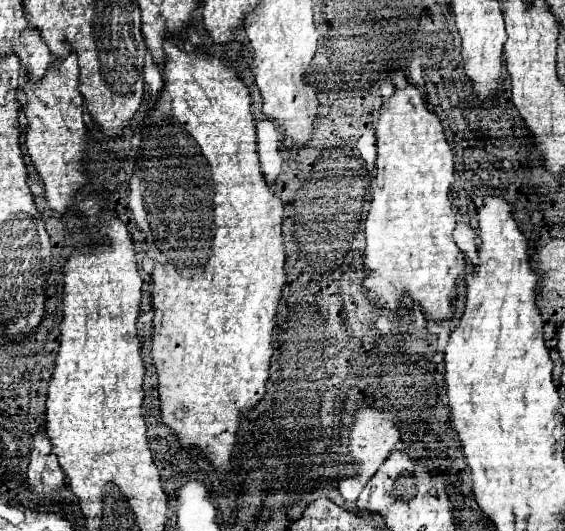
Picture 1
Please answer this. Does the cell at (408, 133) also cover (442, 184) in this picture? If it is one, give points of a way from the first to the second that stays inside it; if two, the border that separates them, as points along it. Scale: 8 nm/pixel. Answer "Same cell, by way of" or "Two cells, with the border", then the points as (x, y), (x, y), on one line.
Same cell, by way of (426, 154)

